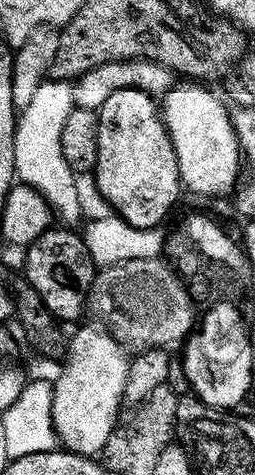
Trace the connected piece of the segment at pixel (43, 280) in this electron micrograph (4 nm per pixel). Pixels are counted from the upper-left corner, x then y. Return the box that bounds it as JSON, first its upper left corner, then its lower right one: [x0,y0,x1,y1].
[24,225,96,321]

